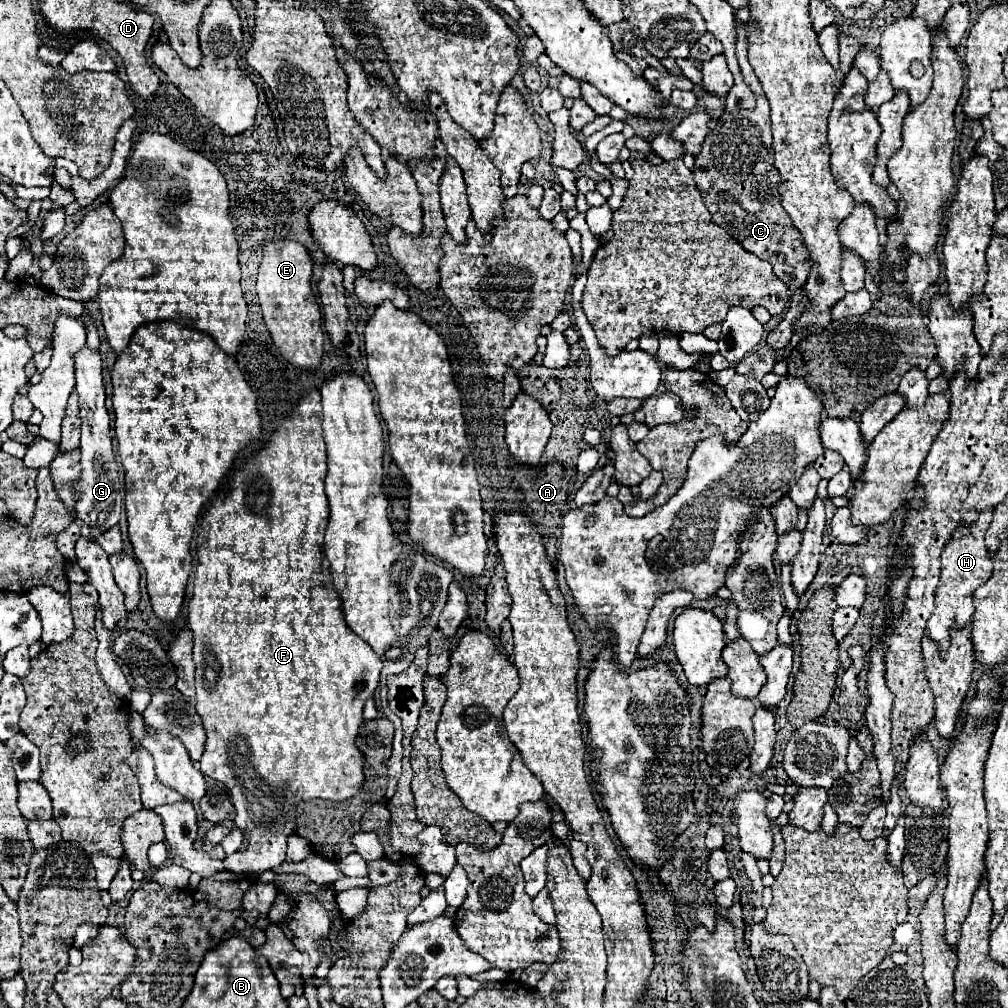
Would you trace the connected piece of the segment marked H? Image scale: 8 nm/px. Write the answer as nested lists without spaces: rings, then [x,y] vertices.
[[[992,507],[982,511],[978,519],[970,525],[958,525],[958,529],[952,533],[952,539],[946,543],[940,561],[942,561],[942,575],[940,575],[940,585],[936,589],[936,609],[932,617],[928,619],[928,635],[932,641],[938,643],[940,653],[944,655],[948,643],[950,643],[950,631],[954,625],[966,627],[974,615],[974,591],[986,583],[992,577],[992,555],[984,545],[984,533],[992,521]]]

